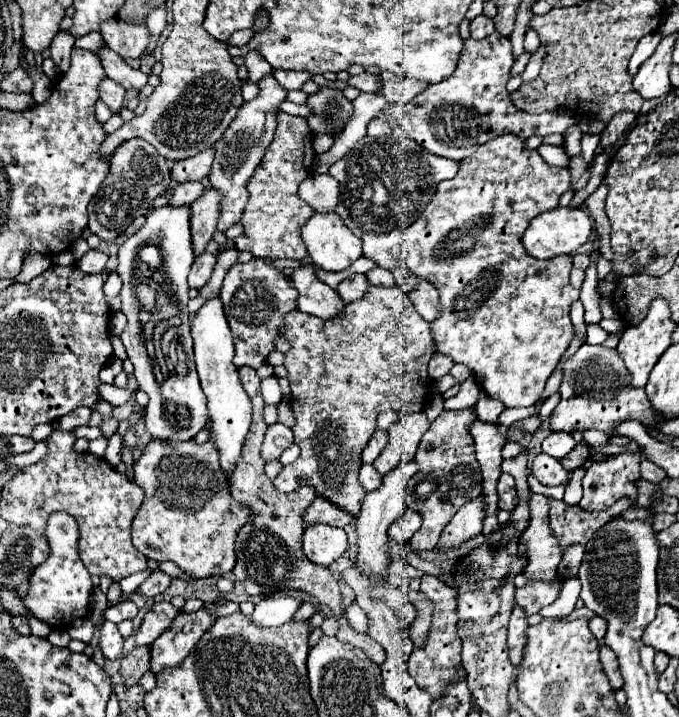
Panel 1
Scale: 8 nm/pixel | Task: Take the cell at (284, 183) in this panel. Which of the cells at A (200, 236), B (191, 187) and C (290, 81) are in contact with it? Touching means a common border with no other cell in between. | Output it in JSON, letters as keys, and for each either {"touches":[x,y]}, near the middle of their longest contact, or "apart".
{"A":"apart","B":"apart","C":"apart"}

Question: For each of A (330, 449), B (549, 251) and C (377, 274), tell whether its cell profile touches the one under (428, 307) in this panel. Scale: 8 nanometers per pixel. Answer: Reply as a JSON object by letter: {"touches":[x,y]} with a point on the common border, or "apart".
{"A":{"touches":[416,310]},"B":"apart","C":"apart"}

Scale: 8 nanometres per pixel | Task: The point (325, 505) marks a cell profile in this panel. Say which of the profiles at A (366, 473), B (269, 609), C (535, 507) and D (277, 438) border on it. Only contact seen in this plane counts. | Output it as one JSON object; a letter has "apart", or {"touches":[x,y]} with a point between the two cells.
{"A":"apart","B":"apart","C":"apart","D":"apart"}

